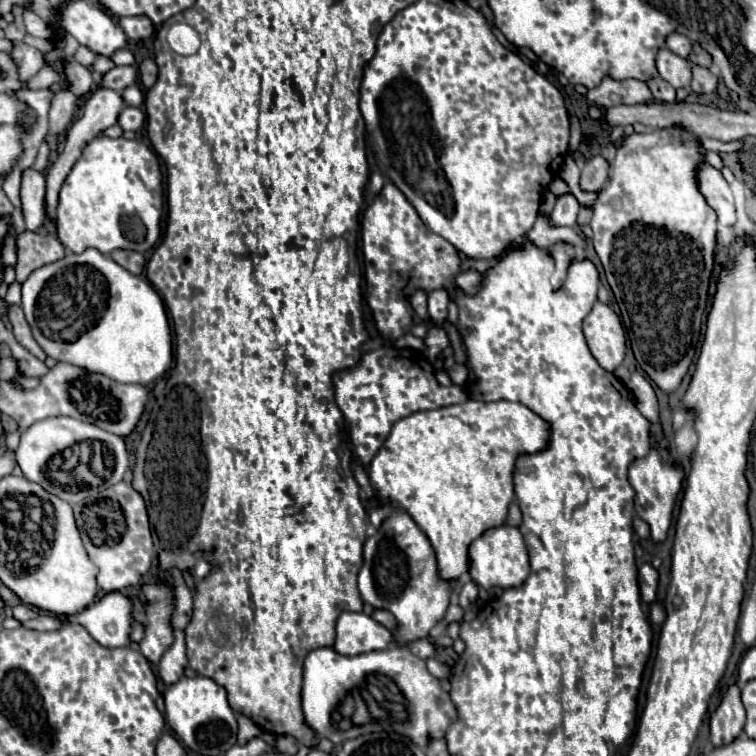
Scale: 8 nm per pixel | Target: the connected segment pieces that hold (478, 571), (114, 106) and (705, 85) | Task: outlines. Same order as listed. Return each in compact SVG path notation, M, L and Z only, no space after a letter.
M507 523L485 531L477 541L473 541L473 545L469 547L469 561L471 561L471 567L469 567L471 579L485 589L519 587L529 575L529 555L527 555L523 535L517 527L511 527Z
M99 87L99 89L85 101L81 117L79 117L79 119L69 127L69 131L67 131L67 145L65 145L63 153L61 153L59 159L47 169L47 175L45 175L45 177L47 177L47 199L45 199L45 201L47 201L47 213L49 213L49 215L55 215L59 189L61 189L65 177L69 175L71 167L75 165L75 161L81 157L83 147L85 147L89 141L93 141L97 135L101 135L107 127L115 125L115 123L117 123L117 117L121 115L121 109L125 109L125 101L123 101L121 93L117 93L117 91L113 91L113 89L105 89L105 87Z
M693 63L693 83L691 83L691 87L693 87L695 93L713 93L713 91L717 91L717 85L719 85L719 79L717 79L715 73L711 73L711 69Z

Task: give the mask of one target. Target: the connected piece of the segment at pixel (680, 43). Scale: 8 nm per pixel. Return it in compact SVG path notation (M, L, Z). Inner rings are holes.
M669 33L665 43L679 57L687 57L689 51L691 51L691 41L685 35L681 35L681 33Z

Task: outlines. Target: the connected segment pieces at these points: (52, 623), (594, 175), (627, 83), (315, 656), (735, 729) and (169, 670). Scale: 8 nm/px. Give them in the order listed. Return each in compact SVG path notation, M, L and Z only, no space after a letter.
M41 613L37 619L25 621L23 625L25 625L27 629L35 629L35 631L57 631L57 629L61 629L65 623L63 623L57 615L51 615L51 613Z
M603 155L591 157L581 171L581 189L583 191L601 191L609 177L609 161Z
M603 77L603 81L587 91L587 99L597 107L613 107L613 105L635 105L651 101L651 91L643 81L637 79L613 79Z
M393 645L383 651L361 653L355 657L339 655L331 647L319 647L307 653L303 667L303 691L301 707L305 715L305 725L313 729L317 739L329 739L333 745L341 745L347 739L355 739L365 733L375 731L395 731L407 735L415 745L425 747L433 737L445 737L449 723L455 719L457 711L449 695L441 689L437 677L427 671L423 659L413 655L407 647Z
M731 685L727 689L727 695L723 697L717 711L711 715L711 743L713 747L729 745L729 741L735 741L741 737L745 725L745 709L741 703L739 687Z
M175 629L175 641L173 645L163 653L159 661L159 677L165 685L173 685L173 681L179 681L183 677L183 669L187 667L185 632Z

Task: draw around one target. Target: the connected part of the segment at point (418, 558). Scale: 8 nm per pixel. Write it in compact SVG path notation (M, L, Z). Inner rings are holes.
M397 509L383 521L377 535L371 535L365 541L359 593L365 603L395 615L395 639L399 645L409 645L429 635L431 627L443 619L453 589L455 583L443 581L437 573L437 559L429 539L405 511Z

